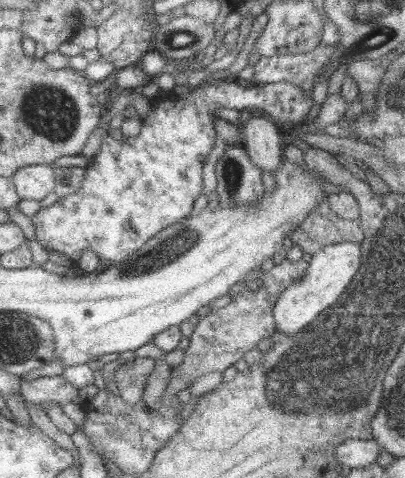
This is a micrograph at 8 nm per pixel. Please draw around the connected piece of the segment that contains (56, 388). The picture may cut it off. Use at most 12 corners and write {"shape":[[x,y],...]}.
{"shape":[[62,375],[21,381],[21,399],[34,404],[79,401]]}

